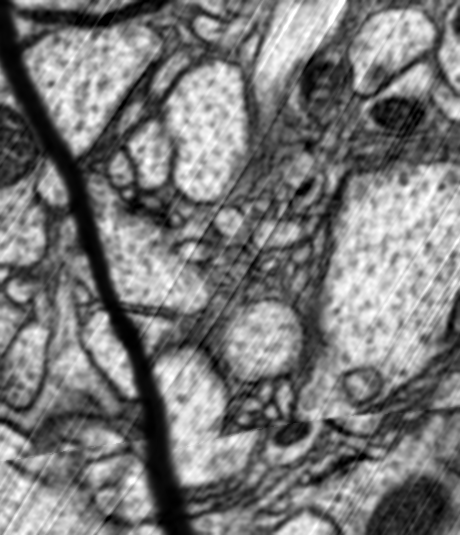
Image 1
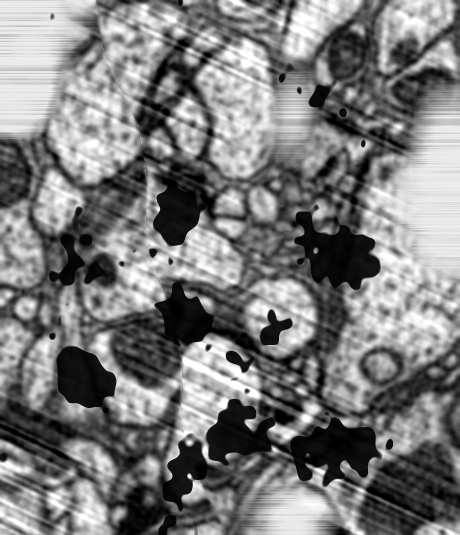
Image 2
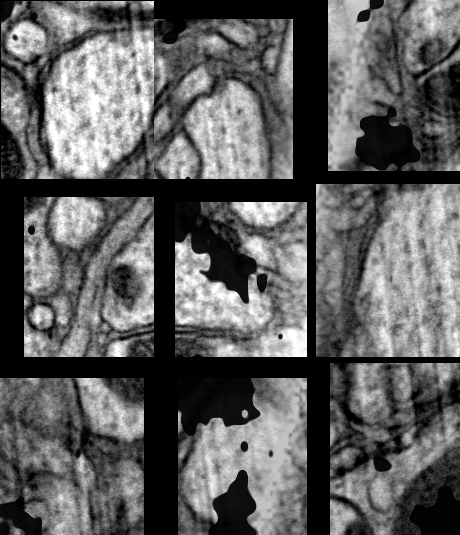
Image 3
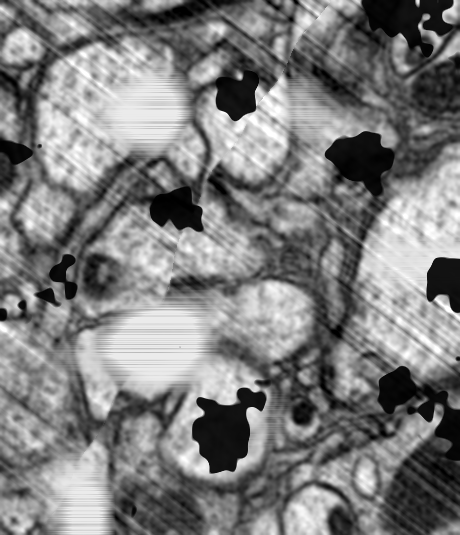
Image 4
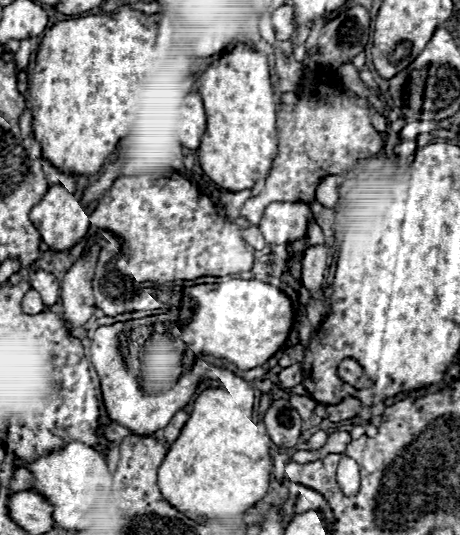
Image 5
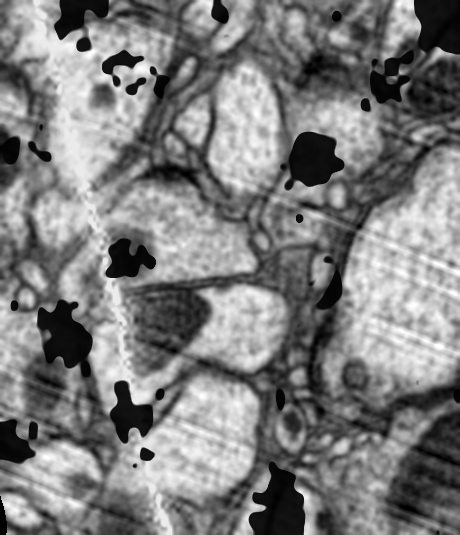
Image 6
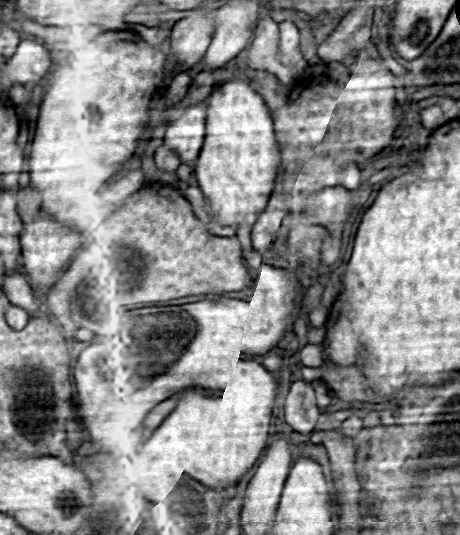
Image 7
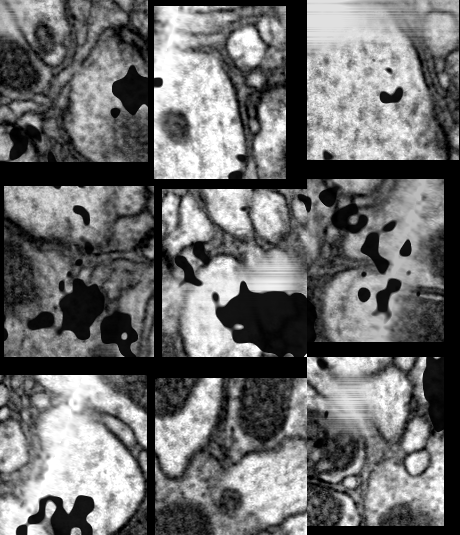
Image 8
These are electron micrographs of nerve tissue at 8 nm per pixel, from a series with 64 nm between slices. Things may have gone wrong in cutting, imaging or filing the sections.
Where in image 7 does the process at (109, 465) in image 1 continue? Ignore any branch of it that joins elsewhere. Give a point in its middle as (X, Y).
(1, 531)

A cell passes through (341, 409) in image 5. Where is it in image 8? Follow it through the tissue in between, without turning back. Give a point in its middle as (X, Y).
(132, 229)

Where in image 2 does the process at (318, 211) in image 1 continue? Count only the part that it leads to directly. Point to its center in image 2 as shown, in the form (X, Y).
(351, 182)

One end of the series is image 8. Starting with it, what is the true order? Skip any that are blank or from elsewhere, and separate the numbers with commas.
8, 7, 6, 5, 4, 3, 2, 1

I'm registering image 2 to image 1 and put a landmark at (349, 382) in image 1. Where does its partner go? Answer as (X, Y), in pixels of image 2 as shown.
(376, 360)

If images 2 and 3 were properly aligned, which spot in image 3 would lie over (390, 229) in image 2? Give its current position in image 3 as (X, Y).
(405, 242)

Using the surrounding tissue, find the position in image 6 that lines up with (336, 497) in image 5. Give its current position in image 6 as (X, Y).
(342, 500)

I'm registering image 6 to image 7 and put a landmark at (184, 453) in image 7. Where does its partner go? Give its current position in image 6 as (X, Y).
(193, 436)

